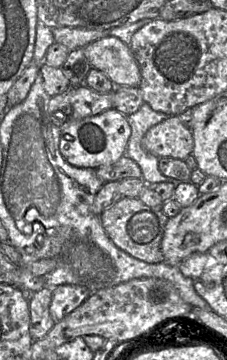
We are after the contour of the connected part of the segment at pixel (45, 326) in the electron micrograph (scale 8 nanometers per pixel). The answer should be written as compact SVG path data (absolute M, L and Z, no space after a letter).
M44 287L43 289L27 293L29 296L29 331L34 341L45 337L56 324L50 315L50 304L54 288Z

